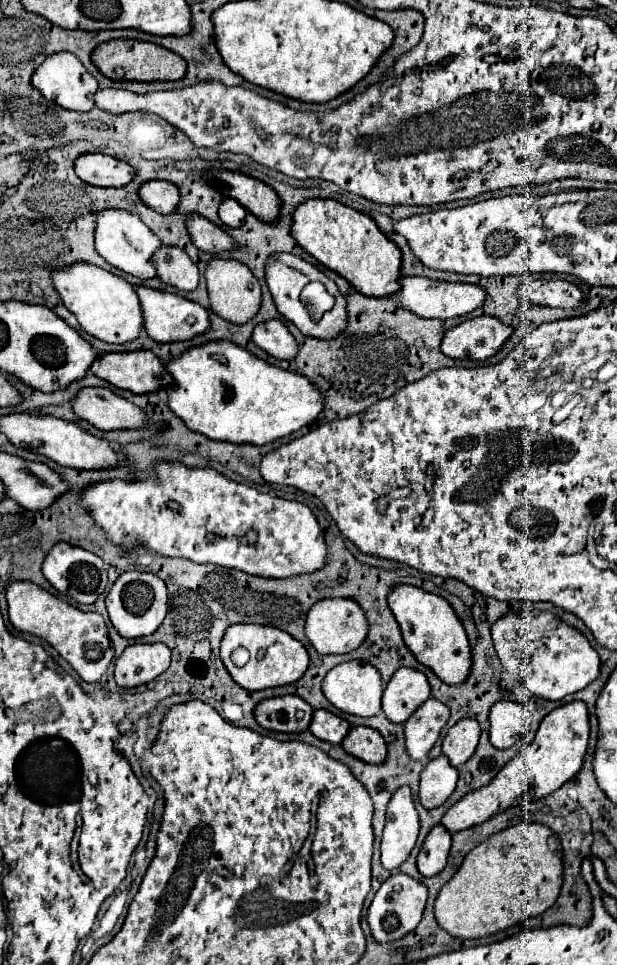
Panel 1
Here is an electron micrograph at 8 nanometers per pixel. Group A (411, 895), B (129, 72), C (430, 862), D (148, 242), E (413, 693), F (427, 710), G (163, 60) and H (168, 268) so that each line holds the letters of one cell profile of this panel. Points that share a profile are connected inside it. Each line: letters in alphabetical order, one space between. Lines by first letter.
A
B G
C
D
E
F
H

